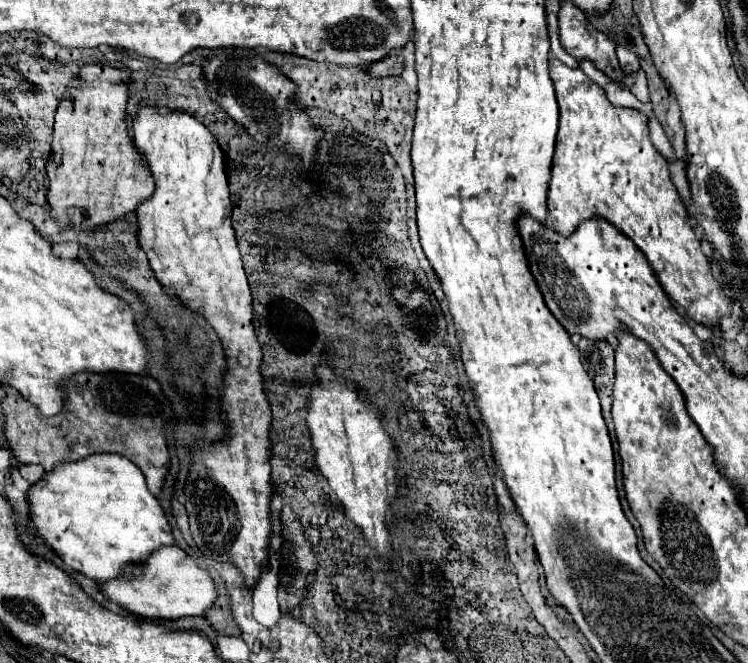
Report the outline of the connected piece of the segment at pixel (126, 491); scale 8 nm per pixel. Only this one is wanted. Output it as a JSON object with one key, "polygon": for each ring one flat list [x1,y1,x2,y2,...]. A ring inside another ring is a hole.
{"polygon":[[116,453,86,457,84,461,76,461,72,465,60,465,54,473,46,473,30,489,30,513,30,529,38,529,38,535,62,557,68,567,100,583,122,577,128,565,144,565,156,549,176,545,166,513,160,501,148,491,144,473,130,459]]}

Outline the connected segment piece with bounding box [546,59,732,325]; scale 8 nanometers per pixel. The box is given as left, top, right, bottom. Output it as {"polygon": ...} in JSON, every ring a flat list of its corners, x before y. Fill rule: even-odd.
{"polygon":[[560,59,550,61,550,77,554,81,558,105,560,105,560,129,556,139,556,151,552,161,552,179,548,189,548,219,546,223,558,233,568,235,576,225,592,215,600,215,616,225,636,247,646,255,650,267,658,275,664,291,690,319,702,325,718,323,718,317,730,313,730,301,722,293,722,285,714,279,708,257,700,249,686,207,670,179,666,159,656,151,648,137,648,119,636,109,614,107,604,89,596,85,580,67,572,69]]}

